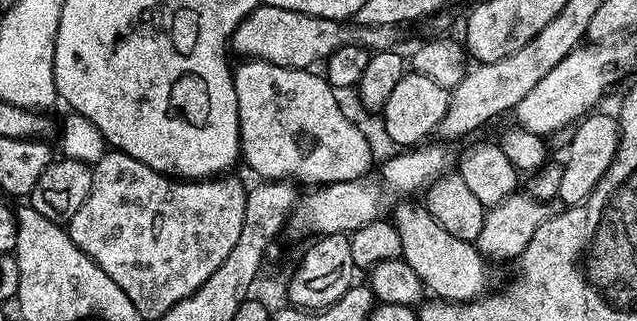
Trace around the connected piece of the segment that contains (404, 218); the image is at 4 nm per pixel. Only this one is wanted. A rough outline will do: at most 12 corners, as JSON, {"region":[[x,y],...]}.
{"region":[[424,207],[391,214],[401,257],[443,301],[488,290],[488,262]]}

